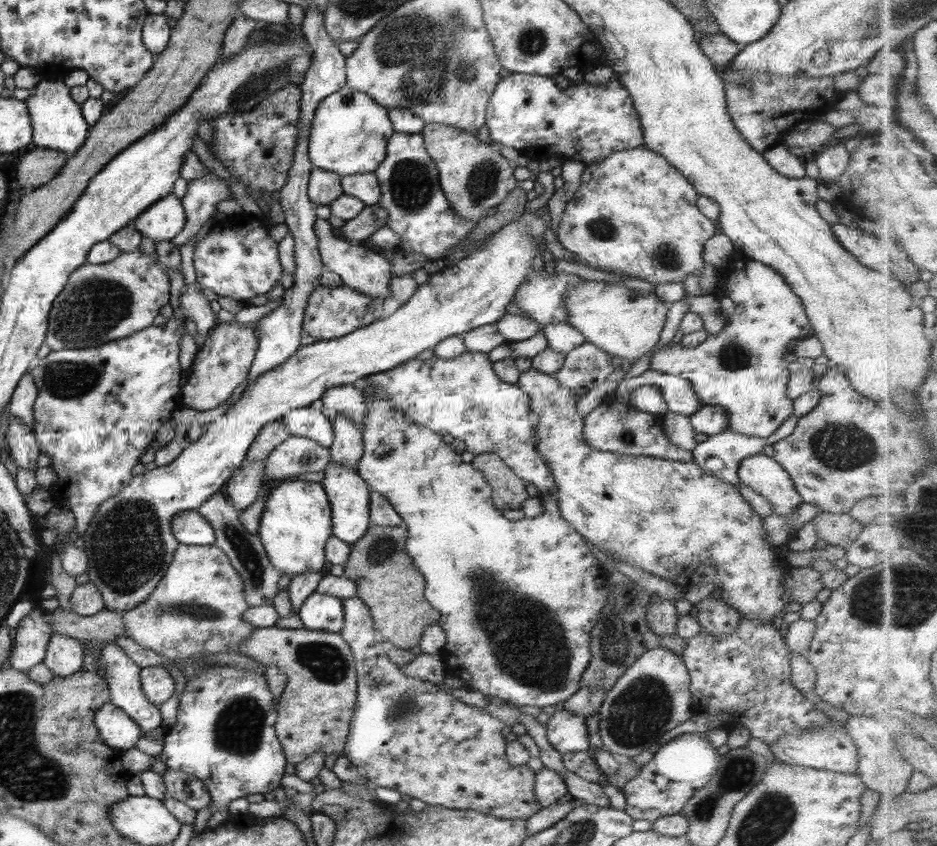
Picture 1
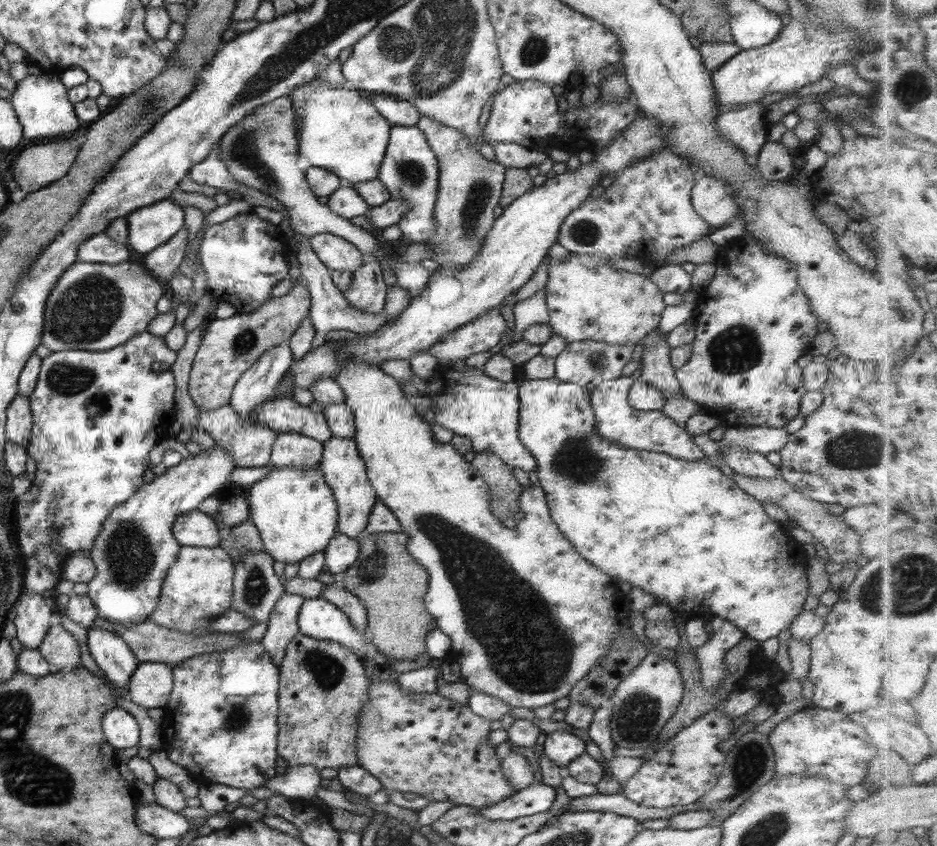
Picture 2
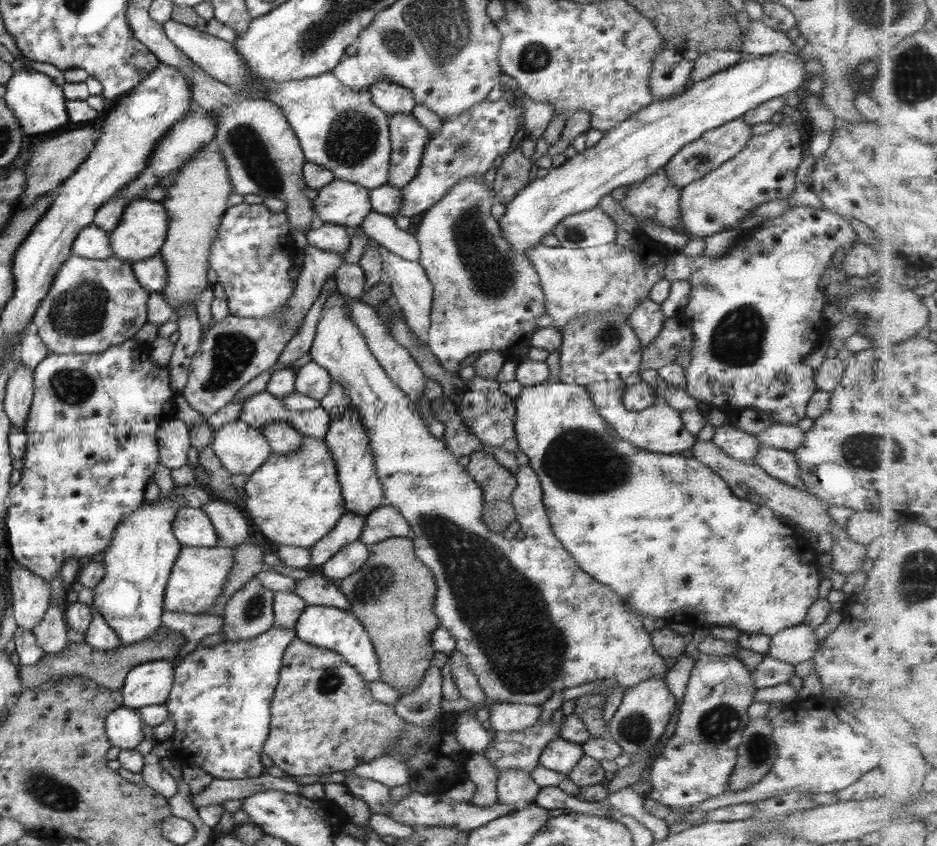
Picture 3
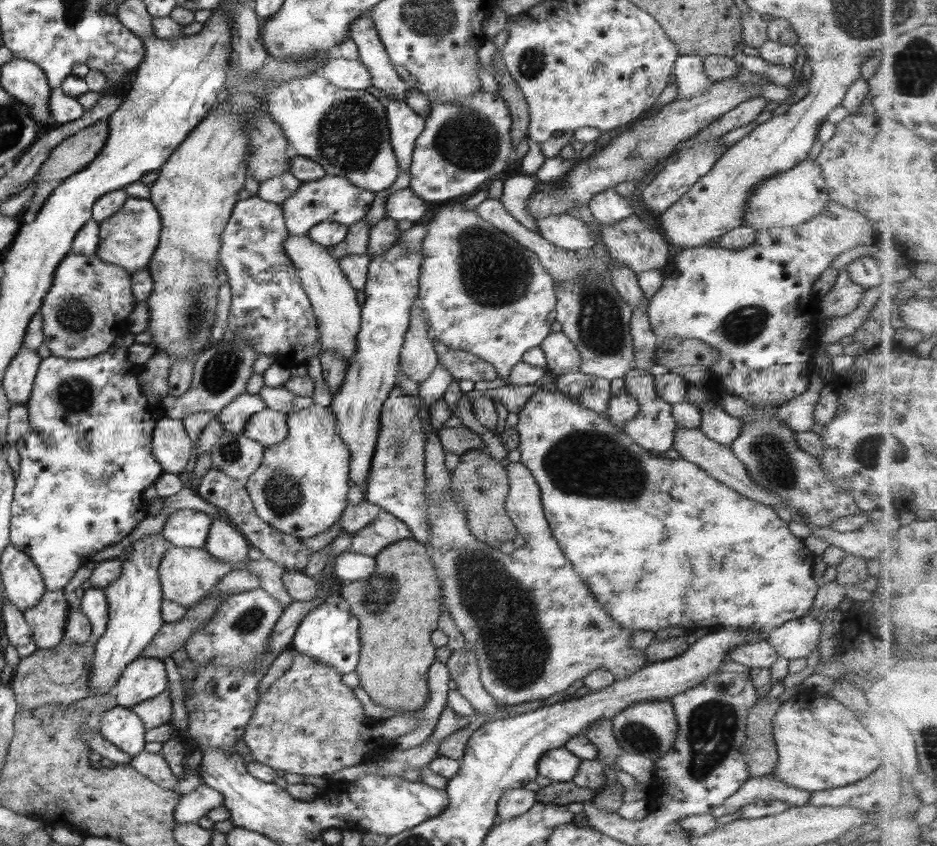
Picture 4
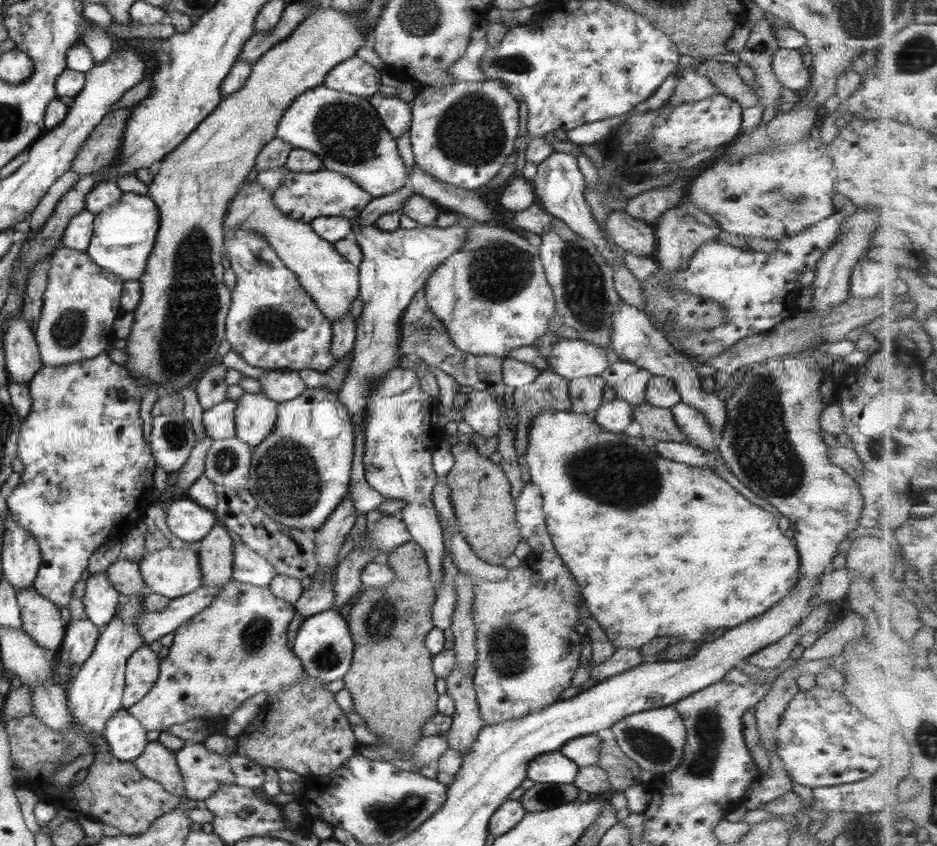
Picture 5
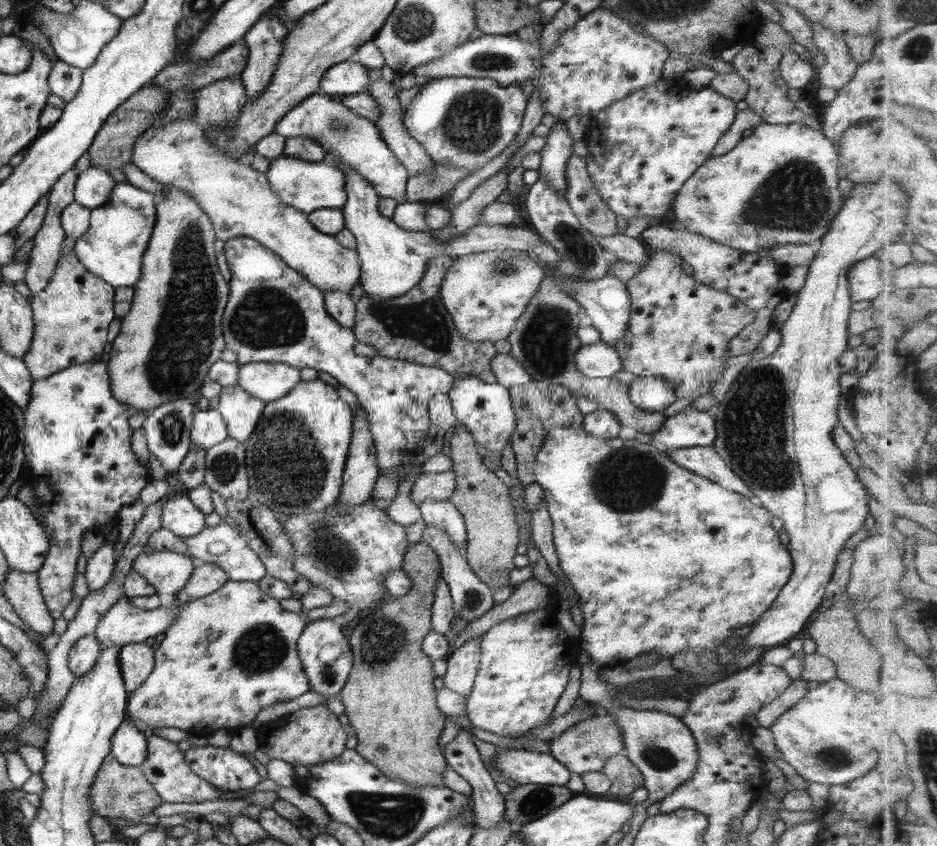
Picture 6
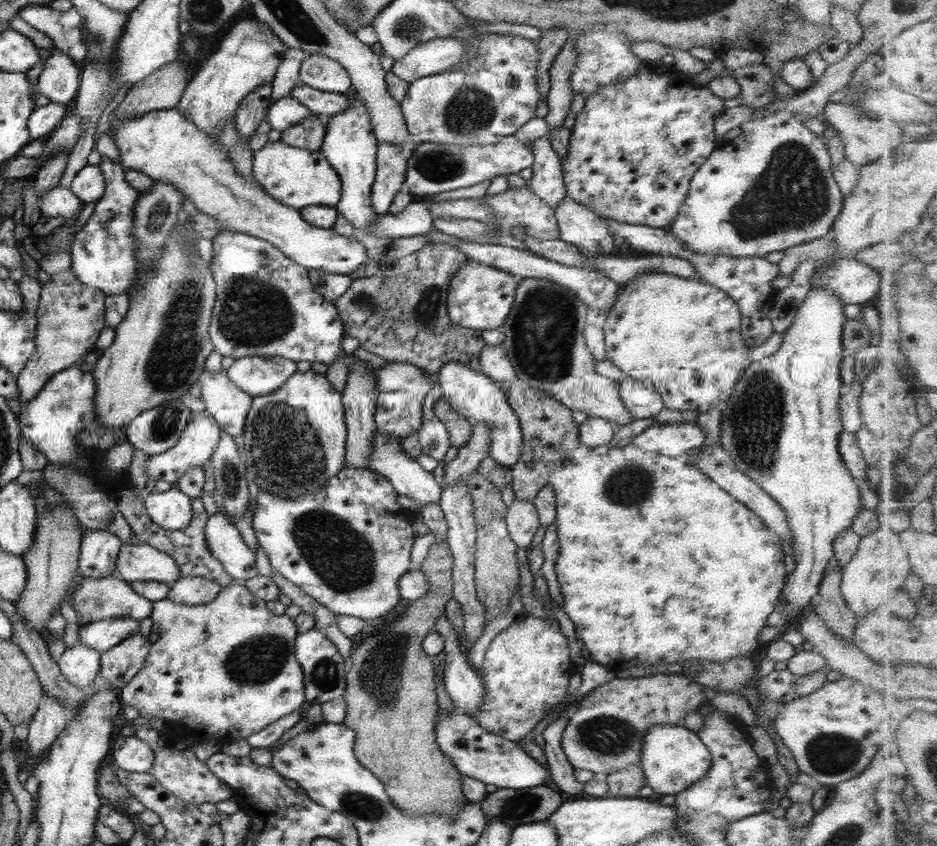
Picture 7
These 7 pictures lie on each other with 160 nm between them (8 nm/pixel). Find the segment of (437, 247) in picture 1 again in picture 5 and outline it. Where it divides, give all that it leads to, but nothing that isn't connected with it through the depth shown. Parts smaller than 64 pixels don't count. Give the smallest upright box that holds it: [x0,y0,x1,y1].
[366,92,411,139]

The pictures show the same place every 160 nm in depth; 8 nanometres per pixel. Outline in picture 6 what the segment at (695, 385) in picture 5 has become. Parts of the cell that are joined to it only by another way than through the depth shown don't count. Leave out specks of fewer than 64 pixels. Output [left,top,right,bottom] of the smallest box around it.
[569,274,630,346]

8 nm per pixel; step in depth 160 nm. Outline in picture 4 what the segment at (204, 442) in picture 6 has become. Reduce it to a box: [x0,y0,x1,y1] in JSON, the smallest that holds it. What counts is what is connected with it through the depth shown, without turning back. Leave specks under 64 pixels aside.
[215,392,266,434]

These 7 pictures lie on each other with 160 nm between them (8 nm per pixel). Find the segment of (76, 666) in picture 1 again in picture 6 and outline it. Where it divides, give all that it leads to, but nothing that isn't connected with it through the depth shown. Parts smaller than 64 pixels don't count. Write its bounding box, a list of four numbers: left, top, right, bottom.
[2,569,53,635]

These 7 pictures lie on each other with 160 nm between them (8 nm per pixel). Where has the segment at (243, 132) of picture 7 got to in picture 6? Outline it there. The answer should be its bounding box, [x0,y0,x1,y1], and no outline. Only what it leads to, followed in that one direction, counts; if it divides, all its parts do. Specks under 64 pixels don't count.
[238,10,288,99]

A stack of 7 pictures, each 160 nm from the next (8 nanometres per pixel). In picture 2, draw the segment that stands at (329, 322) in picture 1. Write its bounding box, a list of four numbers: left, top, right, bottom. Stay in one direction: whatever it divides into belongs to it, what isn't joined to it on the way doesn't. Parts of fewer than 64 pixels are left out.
[341,261,387,314]

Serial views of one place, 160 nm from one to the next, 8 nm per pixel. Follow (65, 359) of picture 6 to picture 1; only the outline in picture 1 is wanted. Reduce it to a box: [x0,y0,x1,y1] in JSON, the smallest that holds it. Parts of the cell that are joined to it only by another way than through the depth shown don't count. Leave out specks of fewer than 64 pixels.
[45,250,169,351]

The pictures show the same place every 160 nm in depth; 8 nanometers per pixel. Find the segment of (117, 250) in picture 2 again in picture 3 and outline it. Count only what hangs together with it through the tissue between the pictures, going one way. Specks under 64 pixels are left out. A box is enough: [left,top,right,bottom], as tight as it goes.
[70,224,111,260]

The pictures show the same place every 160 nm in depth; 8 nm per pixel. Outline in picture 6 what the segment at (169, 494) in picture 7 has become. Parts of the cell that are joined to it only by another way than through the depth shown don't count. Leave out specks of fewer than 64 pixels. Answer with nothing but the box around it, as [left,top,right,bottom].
[160,494,205,538]

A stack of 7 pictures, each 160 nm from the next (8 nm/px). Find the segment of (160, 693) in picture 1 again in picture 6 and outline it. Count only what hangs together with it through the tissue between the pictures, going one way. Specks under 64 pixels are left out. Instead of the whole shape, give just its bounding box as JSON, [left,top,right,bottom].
[117,642,154,694]

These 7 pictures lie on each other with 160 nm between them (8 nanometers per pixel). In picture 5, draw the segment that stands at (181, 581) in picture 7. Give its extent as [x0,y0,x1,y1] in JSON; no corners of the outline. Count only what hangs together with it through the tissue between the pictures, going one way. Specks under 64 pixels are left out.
[196,525,232,586]

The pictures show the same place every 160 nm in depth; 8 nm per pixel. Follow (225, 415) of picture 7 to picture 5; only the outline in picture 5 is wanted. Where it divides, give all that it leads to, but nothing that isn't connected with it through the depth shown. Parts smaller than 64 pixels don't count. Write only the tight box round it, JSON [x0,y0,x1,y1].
[232,394,277,448]

